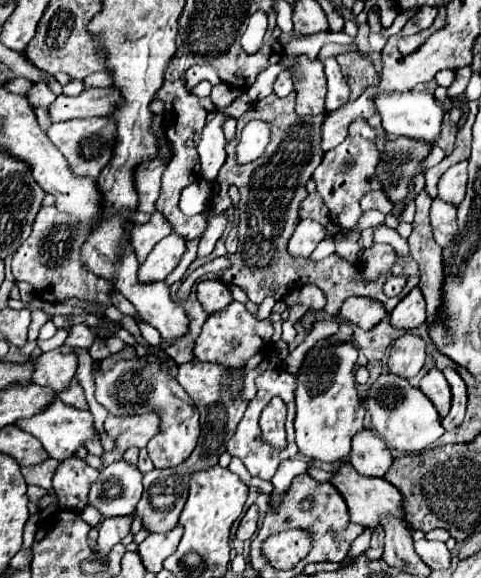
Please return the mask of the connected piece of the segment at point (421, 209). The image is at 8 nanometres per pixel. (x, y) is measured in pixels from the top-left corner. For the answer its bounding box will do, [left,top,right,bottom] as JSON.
[408,191,442,319]

